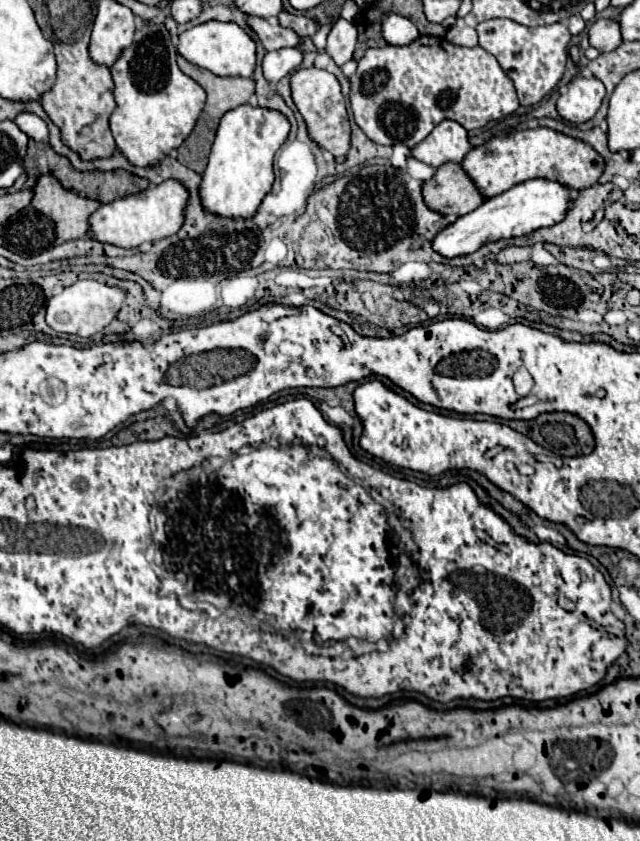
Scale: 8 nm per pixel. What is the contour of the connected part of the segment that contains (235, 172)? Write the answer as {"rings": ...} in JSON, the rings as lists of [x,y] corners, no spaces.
{"rings":[[[251,104],[229,110],[219,122],[209,162],[203,172],[201,200],[205,202],[205,210],[213,210],[213,214],[227,218],[251,218],[275,182],[273,156],[287,140],[289,130],[291,124],[279,110]]]}

